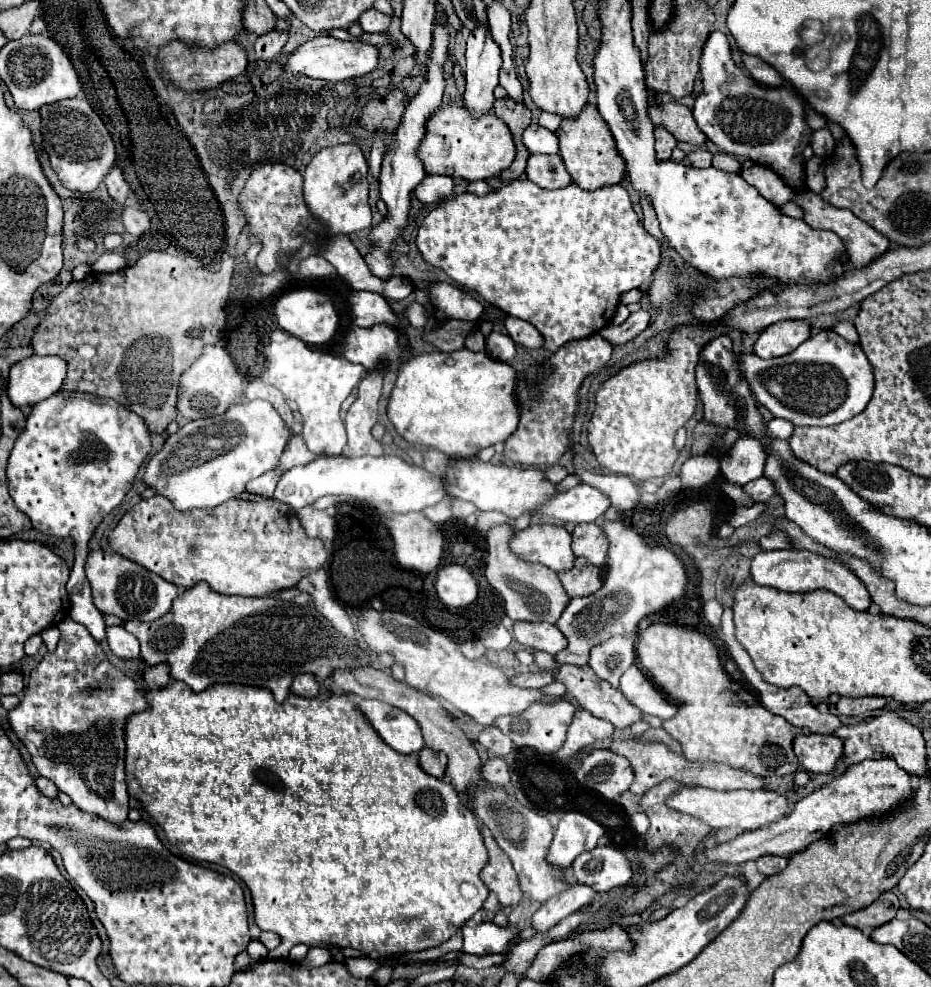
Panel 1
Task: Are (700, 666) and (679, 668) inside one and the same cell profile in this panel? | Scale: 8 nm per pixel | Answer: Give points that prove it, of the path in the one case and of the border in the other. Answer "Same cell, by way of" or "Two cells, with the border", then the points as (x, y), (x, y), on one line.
Same cell, by way of (690, 672)

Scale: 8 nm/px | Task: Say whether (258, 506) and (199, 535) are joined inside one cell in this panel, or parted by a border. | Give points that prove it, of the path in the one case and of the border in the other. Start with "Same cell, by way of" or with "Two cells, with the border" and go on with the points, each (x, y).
Same cell, by way of (241, 517), (236, 529), (222, 539)

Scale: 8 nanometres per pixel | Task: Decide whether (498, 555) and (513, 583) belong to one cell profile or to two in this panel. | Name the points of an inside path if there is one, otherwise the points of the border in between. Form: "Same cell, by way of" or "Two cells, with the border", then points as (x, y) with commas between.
Same cell, by way of (506, 568)

